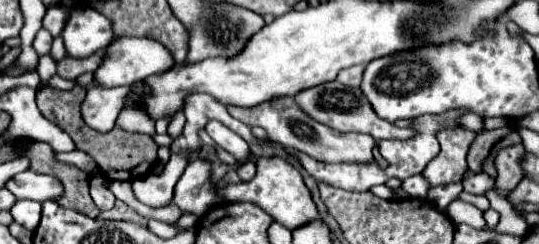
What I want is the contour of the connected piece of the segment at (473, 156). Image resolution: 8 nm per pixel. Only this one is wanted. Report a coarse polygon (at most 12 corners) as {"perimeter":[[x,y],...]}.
{"perimeter":[[511,127],[481,131],[469,149],[469,169],[481,171],[491,145]]}

